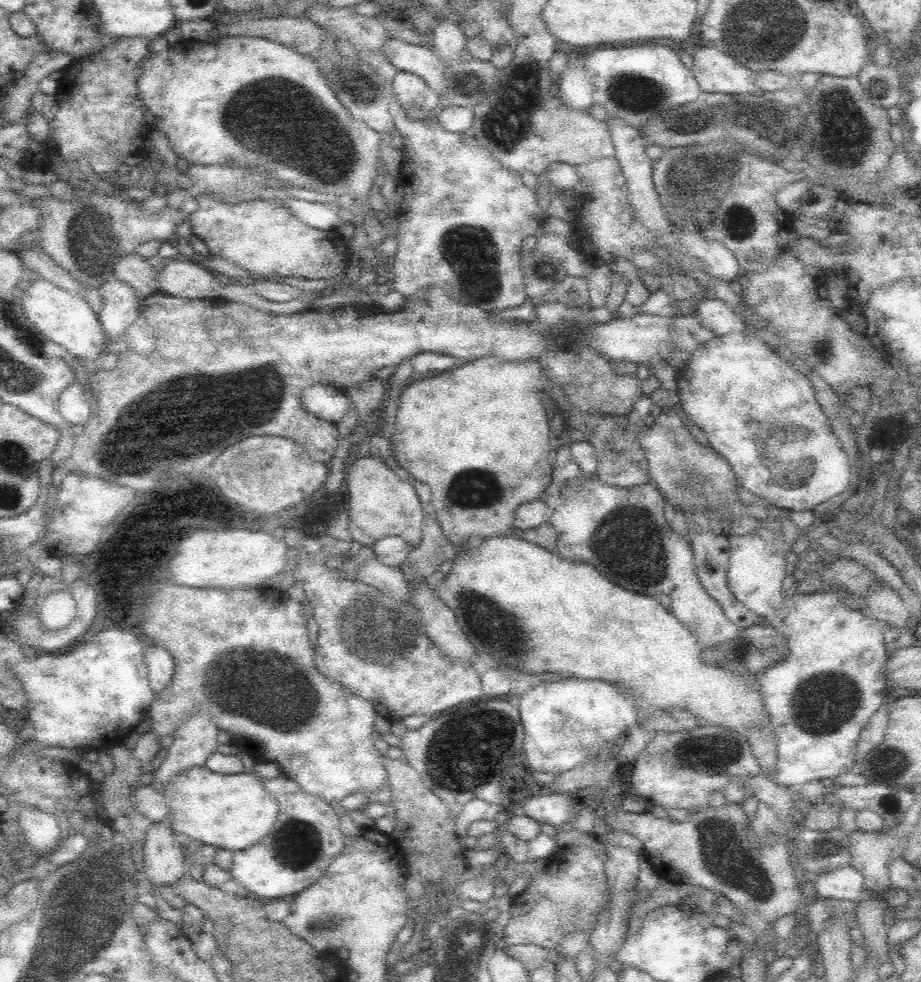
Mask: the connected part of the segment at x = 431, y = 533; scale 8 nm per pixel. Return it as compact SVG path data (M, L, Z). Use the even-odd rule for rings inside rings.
M410 480L418 492L418 498L424 506L426 518L424 518L424 534L422 542L416 548L410 548L408 562L418 570L420 576L426 580L432 578L436 570L440 570L440 564L446 560L454 560L458 556L458 546L454 546L440 528L436 520L436 510L432 506L432 488L420 480Z

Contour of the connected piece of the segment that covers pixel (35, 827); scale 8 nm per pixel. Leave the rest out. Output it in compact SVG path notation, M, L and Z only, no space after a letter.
M24 808L20 812L20 838L24 844L28 844L36 856L38 852L44 854L44 862L50 856L50 852L54 852L60 842L62 842L62 834L60 834L60 826L58 820L52 814L46 814L42 810L34 810L34 808Z

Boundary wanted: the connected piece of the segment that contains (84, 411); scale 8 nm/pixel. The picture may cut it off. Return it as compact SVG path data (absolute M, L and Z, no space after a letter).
M72 382L58 400L58 410L66 422L74 426L86 426L86 420L92 416L88 408L88 400L82 390L82 382Z

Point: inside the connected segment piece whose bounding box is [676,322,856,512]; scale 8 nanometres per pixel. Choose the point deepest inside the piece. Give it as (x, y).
(758, 411)

